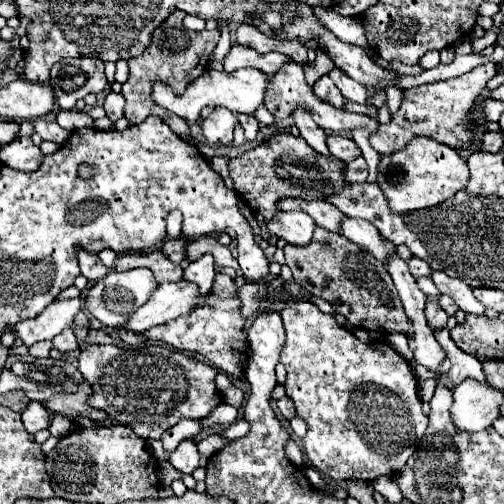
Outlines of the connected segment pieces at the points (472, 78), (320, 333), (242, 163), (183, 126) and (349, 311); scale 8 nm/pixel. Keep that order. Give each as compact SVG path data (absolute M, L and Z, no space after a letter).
M487 62L463 76L443 80L443 82L433 82L433 84L421 84L417 88L407 90L403 96L401 108L395 114L391 114L391 124L381 126L379 132L369 138L371 146L379 154L391 154L391 152L397 152L399 148L405 148L409 140L415 136L427 136L427 138L431 136L433 140L443 142L455 150L471 148L485 134L477 124L481 120L481 114L475 112L475 108L479 108L481 92L485 84L497 74L497 70L499 66L495 62Z
M297 302L283 310L287 342L280 362L287 368L285 390L295 402L297 416L307 422L303 448L311 464L331 480L371 482L379 476L397 476L413 456L427 428L427 414L421 408L417 378L403 356L387 342L371 340L363 344L355 334L337 324L333 314L321 312L311 302Z
M279 132L257 148L229 160L235 192L253 212L259 212L267 222L279 214L279 200L325 200L327 196L341 192L347 186L345 166L347 164L343 160L335 160L333 156L319 156L301 136L287 132Z
M175 10L153 34L151 44L147 46L147 50L141 56L129 58L129 80L123 84L123 96L125 96L125 118L129 120L129 124L139 124L143 122L147 116L155 114L161 116L165 120L165 124L183 140L191 140L191 128L187 124L187 120L175 116L173 112L167 112L165 108L159 108L153 100L151 100L151 84L155 84L155 80L163 80L165 84L171 84L171 88L175 88L175 92L183 92L183 88L187 88L187 84L191 84L191 80L197 80L205 70L209 70L209 58L211 52L215 50L217 42L219 42L219 32L209 32L209 30L201 30L201 32L193 32L187 30L183 26L183 16L185 12Z
M317 228L311 244L287 244L283 252L295 280L303 286L309 286L315 296L331 302L335 312L343 314L353 326L363 330L383 330L389 334L409 332L409 320L403 306L399 304L399 296L389 272L383 268L383 264L379 264L373 256L367 256L367 252L363 252L345 236Z

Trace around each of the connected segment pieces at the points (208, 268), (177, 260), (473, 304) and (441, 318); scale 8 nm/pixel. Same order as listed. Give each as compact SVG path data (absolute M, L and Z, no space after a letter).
M203 254L199 260L191 262L185 268L185 278L195 282L199 286L201 294L207 294L213 286L213 278L215 278L215 260L211 254Z
M177 238L177 240L167 240L165 244L163 244L163 254L173 262L173 264L181 264L181 260L185 258L185 246L187 244L187 240L181 240L181 238Z
M437 270L431 272L431 280L435 282L437 290L439 290L441 294L451 296L463 312L485 314L485 306L479 304L479 300L475 300L473 288L471 288L469 284L465 284L463 280L451 278L451 276L447 276L447 274L443 274L443 272L437 272Z
M427 300L427 308L425 308L425 316L427 316L427 324L435 330L435 328L445 328L447 324L447 314L443 312L443 308L439 308L437 300Z

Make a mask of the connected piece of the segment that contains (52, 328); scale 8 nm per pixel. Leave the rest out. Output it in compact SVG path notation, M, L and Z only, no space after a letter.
M71 298L71 300L55 300L43 310L41 316L33 320L23 320L15 326L17 334L21 336L25 346L31 346L41 340L49 340L57 334L61 334L65 328L73 326L75 314L79 314L83 308L81 298Z

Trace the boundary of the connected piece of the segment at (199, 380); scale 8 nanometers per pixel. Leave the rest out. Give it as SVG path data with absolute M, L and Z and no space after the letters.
M161 344L139 348L89 346L79 356L79 372L93 388L89 404L105 410L141 438L161 438L179 420L205 418L223 402L215 386L217 370L213 366Z

